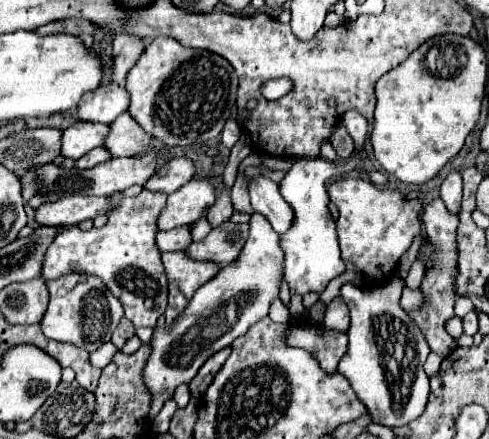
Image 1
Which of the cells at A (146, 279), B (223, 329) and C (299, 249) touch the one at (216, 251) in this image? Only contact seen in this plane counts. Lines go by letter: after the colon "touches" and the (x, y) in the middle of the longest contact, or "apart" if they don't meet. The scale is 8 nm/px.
A: apart
B: touches (241, 250)
C: apart

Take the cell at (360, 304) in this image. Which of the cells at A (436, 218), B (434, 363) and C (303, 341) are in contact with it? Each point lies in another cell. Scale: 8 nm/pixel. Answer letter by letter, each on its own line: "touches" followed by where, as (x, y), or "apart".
A: touches (420, 330)
B: touches (423, 366)
C: touches (346, 353)

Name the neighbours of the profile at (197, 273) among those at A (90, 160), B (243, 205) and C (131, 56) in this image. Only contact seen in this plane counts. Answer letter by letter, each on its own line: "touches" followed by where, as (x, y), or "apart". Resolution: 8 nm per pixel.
A: apart
B: apart
C: apart

